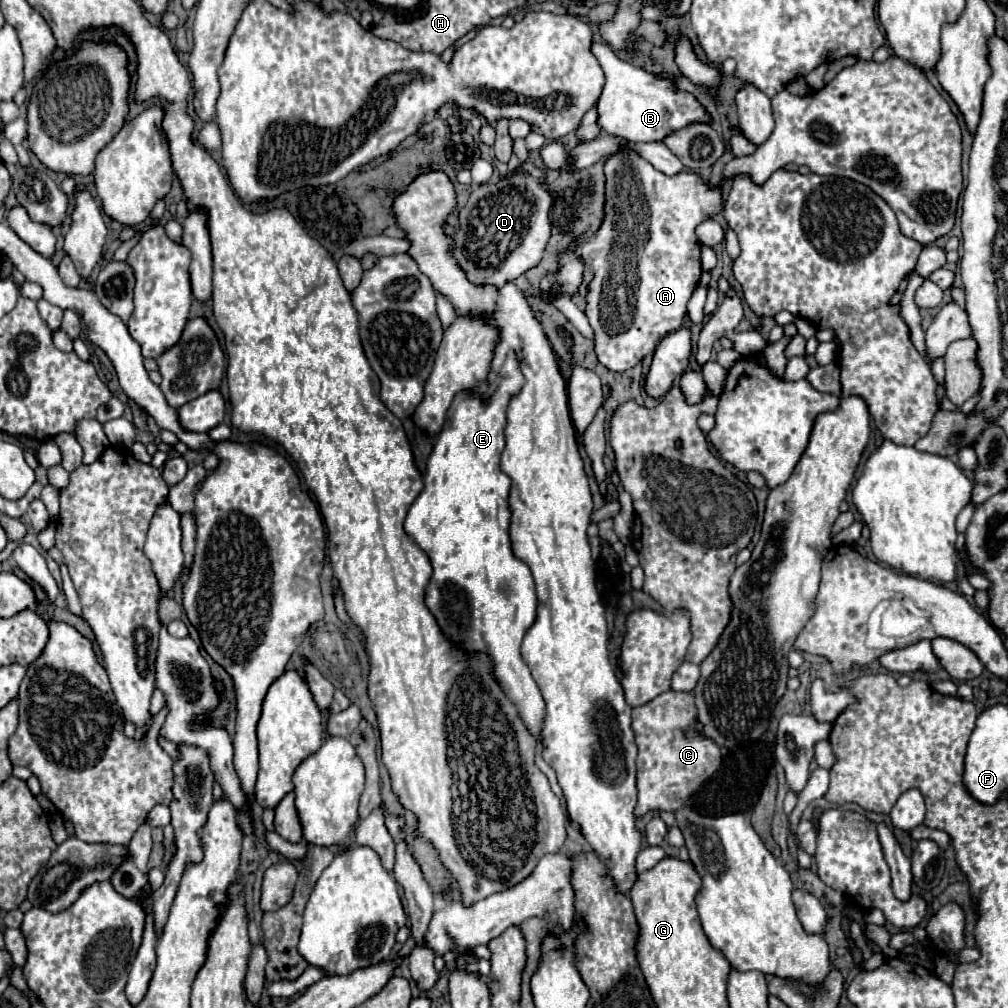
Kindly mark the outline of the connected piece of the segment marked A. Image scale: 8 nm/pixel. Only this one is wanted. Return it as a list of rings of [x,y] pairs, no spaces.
[[[621,149],[621,151],[617,151],[605,159],[605,217],[603,217],[603,223],[597,229],[597,233],[581,245],[581,259],[593,269],[593,279],[587,287],[587,297],[585,297],[585,301],[587,301],[585,315],[589,319],[589,325],[595,331],[595,353],[597,353],[597,359],[603,367],[607,367],[609,371],[627,371],[627,369],[635,367],[647,353],[653,353],[655,345],[667,333],[673,333],[673,331],[683,327],[685,317],[687,317],[687,301],[693,295],[695,287],[699,285],[699,279],[703,273],[703,269],[701,269],[701,243],[695,235],[695,229],[699,223],[707,221],[709,217],[713,219],[717,213],[721,213],[721,209],[723,209],[723,187],[721,185],[717,185],[717,187],[709,185],[697,171],[683,171],[683,173],[677,173],[673,177],[663,175],[633,149]]]

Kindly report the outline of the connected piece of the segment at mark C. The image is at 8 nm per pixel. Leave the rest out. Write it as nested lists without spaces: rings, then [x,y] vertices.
[[[665,691],[647,705],[633,709],[633,733],[639,747],[637,757],[637,805],[635,817],[651,811],[677,811],[689,793],[713,777],[721,765],[719,747],[697,729],[697,709],[691,693]]]

